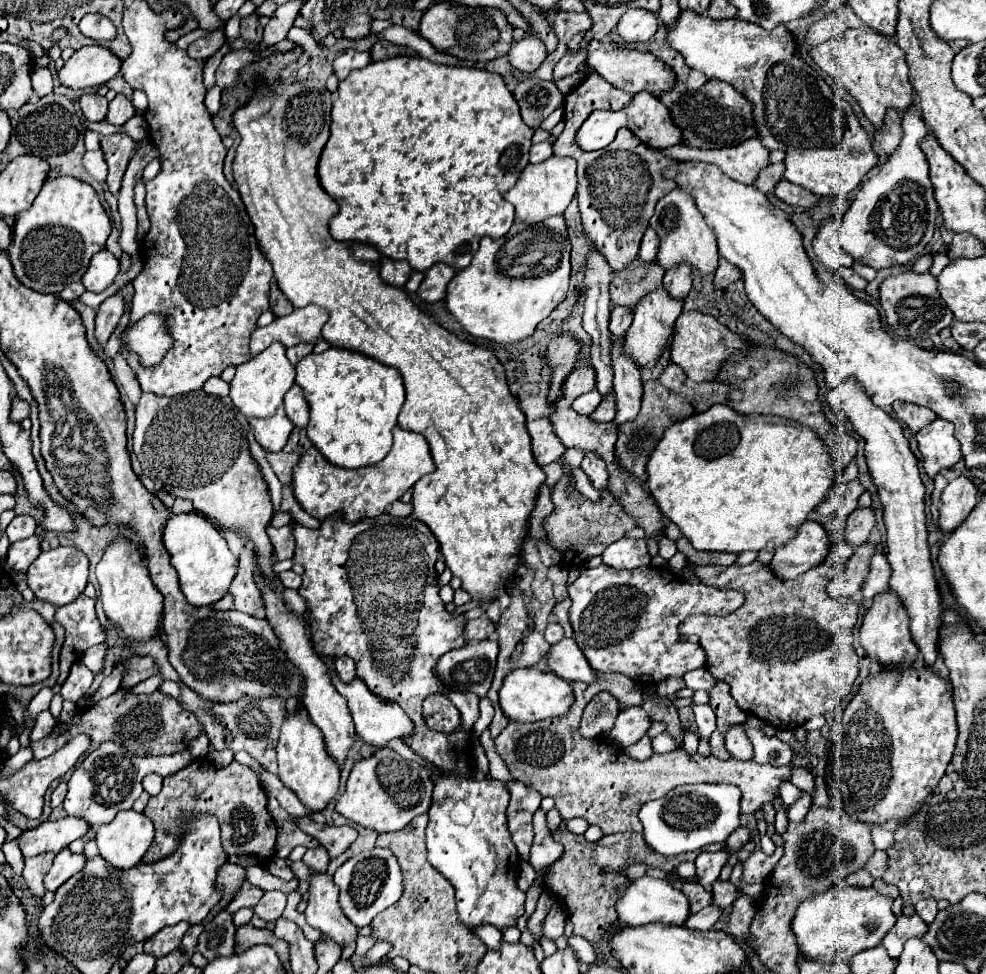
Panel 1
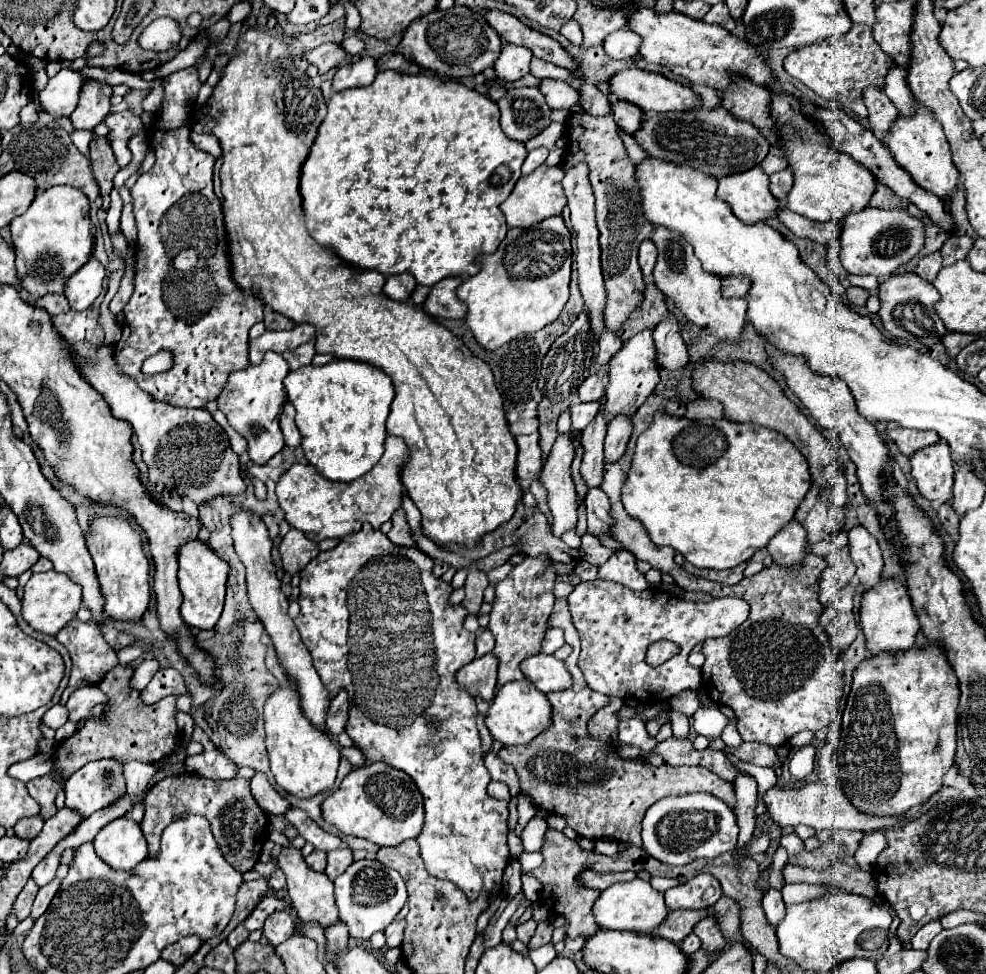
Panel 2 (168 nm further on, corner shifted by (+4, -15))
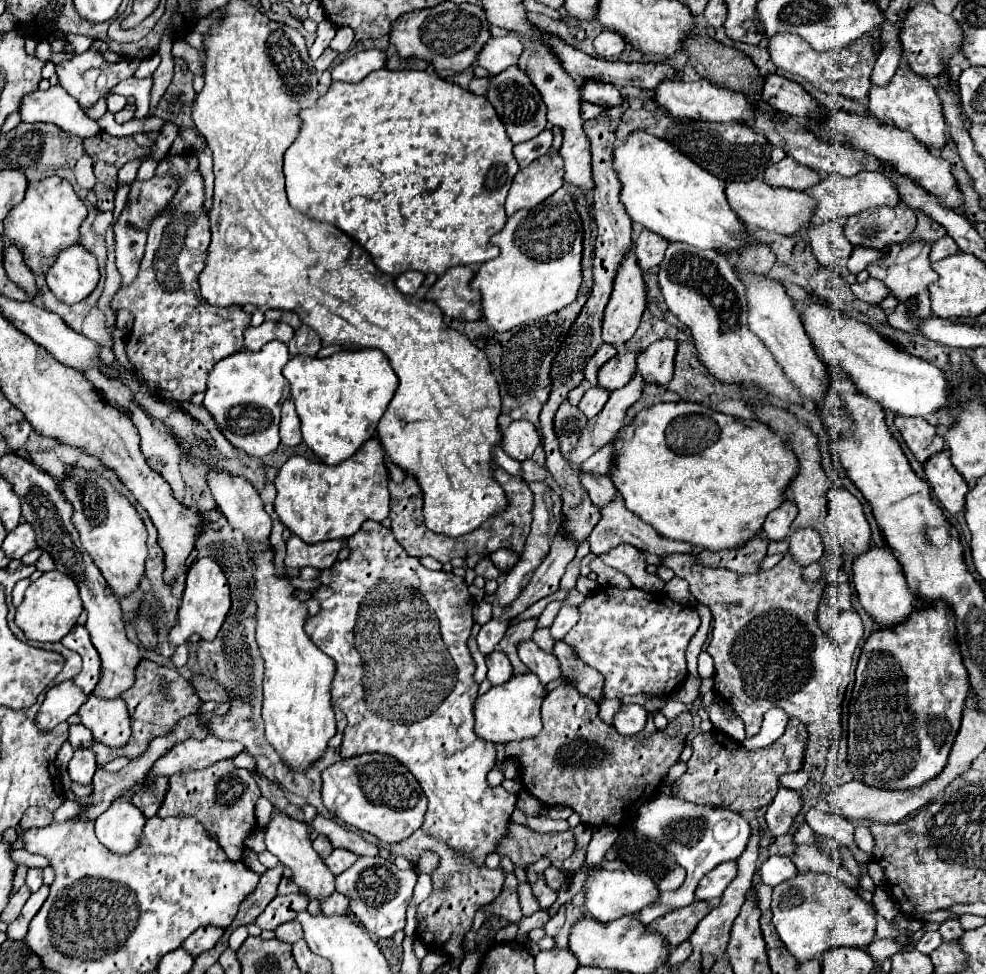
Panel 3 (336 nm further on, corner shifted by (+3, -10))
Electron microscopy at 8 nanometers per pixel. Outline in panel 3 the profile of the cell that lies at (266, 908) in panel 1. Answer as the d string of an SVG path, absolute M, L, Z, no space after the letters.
M291 920L291 922L285 922L281 926L275 928L275 938L277 940L283 940L283 942L297 942L303 938L303 930L301 930L301 924L297 920Z

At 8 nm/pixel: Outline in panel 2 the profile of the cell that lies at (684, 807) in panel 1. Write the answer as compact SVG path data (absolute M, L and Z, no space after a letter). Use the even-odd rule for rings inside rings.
M694 793L666 797L654 803L642 821L642 847L658 861L668 865L688 865L694 859L716 859L732 851L738 841L738 825L732 809L714 795ZM716 825L716 831L714 831Z

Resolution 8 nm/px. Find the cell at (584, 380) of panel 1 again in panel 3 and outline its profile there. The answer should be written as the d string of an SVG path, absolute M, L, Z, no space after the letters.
M619 352L599 368L597 386L603 390L617 390L625 386L637 368L637 352Z

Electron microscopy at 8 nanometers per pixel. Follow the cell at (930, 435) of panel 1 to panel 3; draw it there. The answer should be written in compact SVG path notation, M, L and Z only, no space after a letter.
M941 450L933 454L925 464L925 478L931 484L937 500L947 508L951 514L957 514L963 510L965 494L967 494L967 484L963 478L959 478L959 472L951 466L947 450Z

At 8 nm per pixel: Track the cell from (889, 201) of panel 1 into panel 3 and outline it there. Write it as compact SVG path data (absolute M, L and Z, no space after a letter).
M855 246L851 256L849 256L849 262L847 262L847 268L849 272L853 274L859 274L861 270L865 270L869 264L873 262L879 262L883 258L883 252L881 250L873 250L873 248L863 248L863 246Z

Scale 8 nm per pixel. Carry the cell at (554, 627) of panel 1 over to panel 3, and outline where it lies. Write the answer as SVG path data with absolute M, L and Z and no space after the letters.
M563 604L561 610L559 610L559 614L557 614L557 618L555 618L555 622L553 622L553 626L551 626L551 636L553 636L553 640L555 640L555 642L563 640L565 634L577 624L577 620L579 620L579 610L577 610L575 606Z

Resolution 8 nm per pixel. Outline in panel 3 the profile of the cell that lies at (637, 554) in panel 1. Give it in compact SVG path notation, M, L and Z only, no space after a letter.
M621 544L621 546L611 548L609 552L601 554L601 560L607 566L623 572L633 582L633 586L639 586L641 590L663 590L665 586L665 582L659 580L659 576L649 574L645 570L647 564L645 564L643 554L631 544Z

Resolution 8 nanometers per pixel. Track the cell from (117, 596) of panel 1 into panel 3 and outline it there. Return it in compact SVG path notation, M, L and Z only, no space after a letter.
M73 468L73 474L63 482L63 494L73 504L73 524L79 530L83 548L91 554L95 566L101 570L103 578L111 586L117 598L125 598L139 588L139 582L145 574L145 558L147 558L147 530L131 506L131 502L117 494L111 484L95 472Z

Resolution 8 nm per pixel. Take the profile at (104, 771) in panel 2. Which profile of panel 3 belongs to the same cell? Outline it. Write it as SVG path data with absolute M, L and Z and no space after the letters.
M87 748L77 750L75 756L71 758L67 770L69 770L69 776L71 776L73 782L83 784L83 786L91 784L91 778L93 778L93 774L97 770L97 764L95 764L95 758L93 758L91 750L87 750Z

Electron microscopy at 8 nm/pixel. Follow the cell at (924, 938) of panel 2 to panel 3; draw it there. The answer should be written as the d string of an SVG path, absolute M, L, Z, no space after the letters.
M929 930L929 932L923 934L923 938L917 942L915 948L917 948L919 952L923 952L923 954L931 954L931 952L941 944L941 942L943 942L943 940L941 940L941 934Z

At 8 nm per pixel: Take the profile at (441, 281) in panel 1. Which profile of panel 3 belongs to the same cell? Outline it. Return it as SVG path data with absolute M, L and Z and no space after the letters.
M457 266L447 270L437 282L427 290L427 300L435 302L445 316L455 320L479 320L481 314L481 302L479 292L469 288L469 280L473 278L473 268L469 266Z

